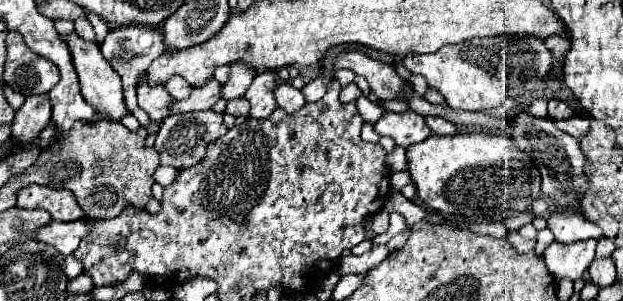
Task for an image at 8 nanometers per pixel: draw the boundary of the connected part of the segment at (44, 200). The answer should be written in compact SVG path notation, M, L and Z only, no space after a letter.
M30 184L18 192L16 206L20 208L42 208L50 212L52 220L58 222L72 222L82 220L84 212L74 200L72 192L66 192L62 188L50 188L40 184Z

